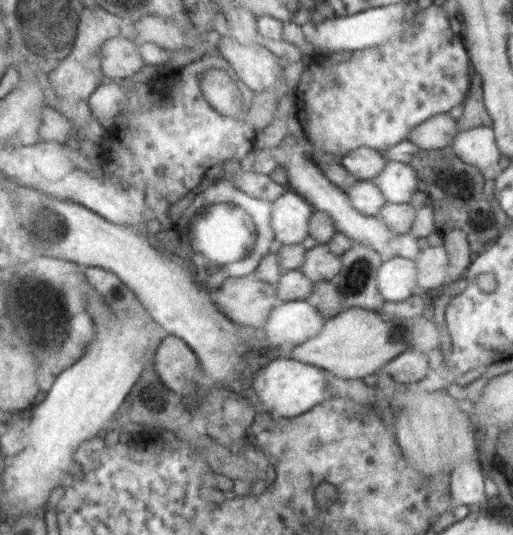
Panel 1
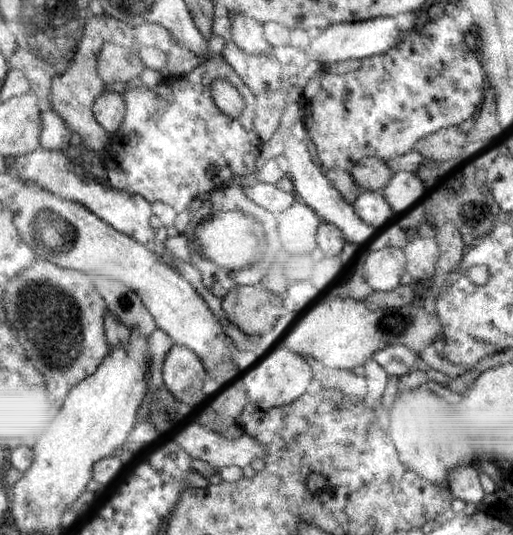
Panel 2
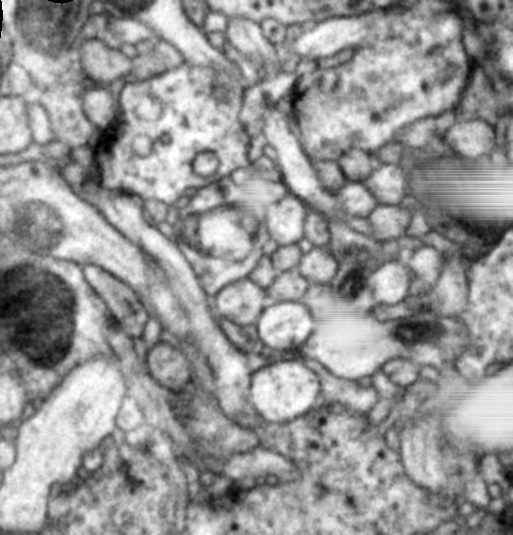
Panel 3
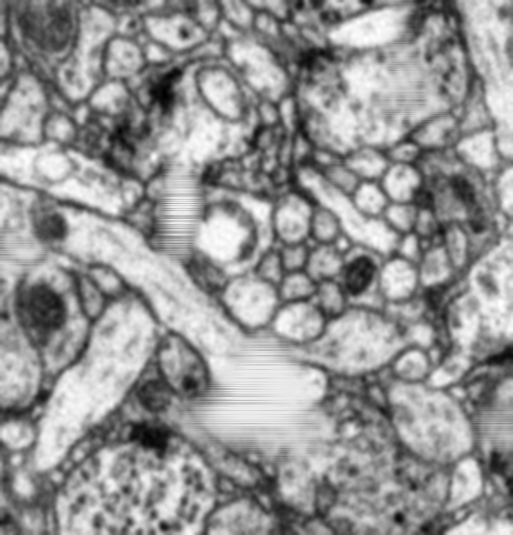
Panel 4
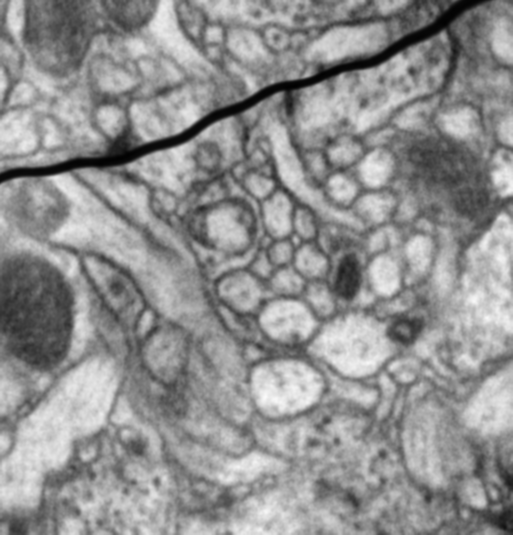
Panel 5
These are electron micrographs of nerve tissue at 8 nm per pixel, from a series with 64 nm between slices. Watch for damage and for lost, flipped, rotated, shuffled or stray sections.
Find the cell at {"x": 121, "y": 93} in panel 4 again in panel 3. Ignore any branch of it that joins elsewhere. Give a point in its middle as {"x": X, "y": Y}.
{"x": 98, "y": 106}

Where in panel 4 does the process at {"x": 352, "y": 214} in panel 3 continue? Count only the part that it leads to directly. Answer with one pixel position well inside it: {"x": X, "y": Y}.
{"x": 370, "y": 198}

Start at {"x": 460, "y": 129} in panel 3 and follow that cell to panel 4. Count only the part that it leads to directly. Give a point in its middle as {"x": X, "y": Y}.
{"x": 478, "y": 148}

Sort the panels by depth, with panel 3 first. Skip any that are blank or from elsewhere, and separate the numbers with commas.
3, 5, 2, 1, 4

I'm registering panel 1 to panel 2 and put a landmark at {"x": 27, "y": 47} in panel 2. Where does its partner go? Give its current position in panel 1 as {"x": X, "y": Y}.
{"x": 23, "y": 43}

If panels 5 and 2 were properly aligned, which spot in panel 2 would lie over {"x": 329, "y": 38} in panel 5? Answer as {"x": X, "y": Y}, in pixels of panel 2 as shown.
{"x": 329, "y": 37}

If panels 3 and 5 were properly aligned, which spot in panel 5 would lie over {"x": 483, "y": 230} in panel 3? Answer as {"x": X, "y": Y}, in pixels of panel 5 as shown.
{"x": 474, "y": 211}

